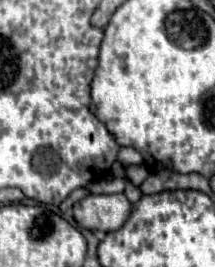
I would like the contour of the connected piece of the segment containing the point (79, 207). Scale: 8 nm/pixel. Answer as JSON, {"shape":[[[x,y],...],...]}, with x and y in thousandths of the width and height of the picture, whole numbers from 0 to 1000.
{"shape":[[[577,727],[409,734],[344,764],[344,824],[372,854],[521,869],[605,809],[614,757]]]}

